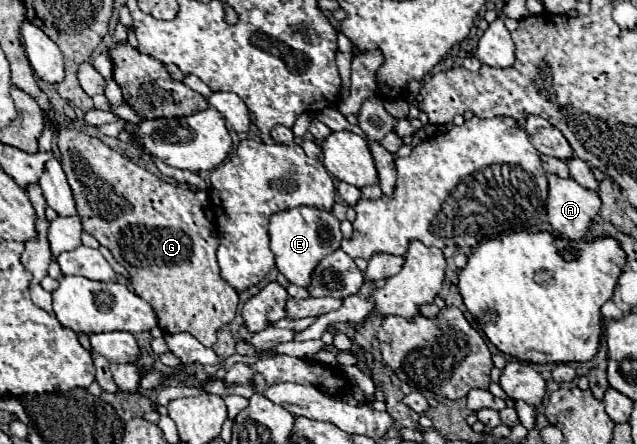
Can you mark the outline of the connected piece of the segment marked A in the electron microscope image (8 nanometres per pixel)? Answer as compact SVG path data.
M549 174L549 224L569 240L583 240L599 214L601 200L595 192L581 188L573 178L559 178Z

